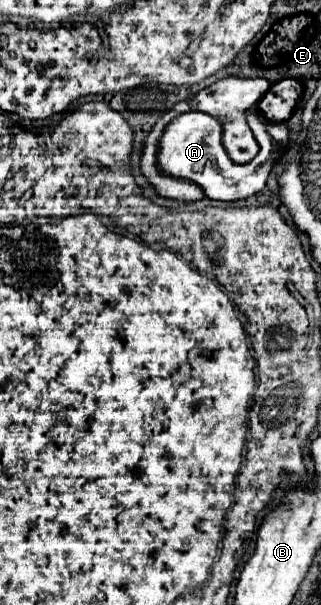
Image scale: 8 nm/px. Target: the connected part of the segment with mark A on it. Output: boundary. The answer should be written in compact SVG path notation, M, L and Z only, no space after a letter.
M190 111L178 115L170 121L158 143L156 167L160 173L176 179L186 179L196 183L208 199L216 201L236 201L256 195L270 175L274 165L274 153L280 153L288 145L288 127L286 123L268 123L260 117L258 111L248 111L248 125L254 131L254 137L260 145L260 153L246 165L236 165L230 161L228 153L222 147L222 127L212 115L204 115L200 111Z

